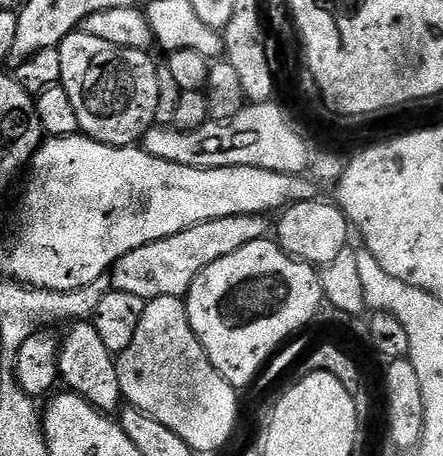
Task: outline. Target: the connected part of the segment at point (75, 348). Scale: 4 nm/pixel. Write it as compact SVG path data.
M75 322L67 331L70 332L66 336L61 336L58 349L58 374L61 382L66 382L65 390L88 401L98 411L117 412L123 406L124 400L120 389L116 355L104 345L103 338L100 337L93 322Z

